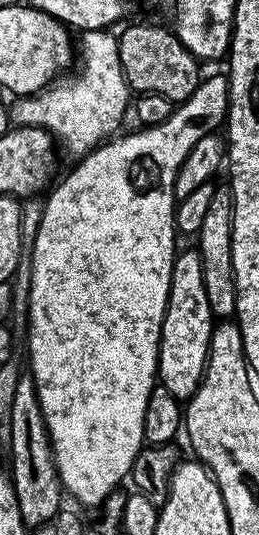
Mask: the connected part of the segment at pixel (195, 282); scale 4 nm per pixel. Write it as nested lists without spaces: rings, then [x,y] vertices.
[[[197,249],[179,250],[172,265],[168,305],[160,333],[158,378],[159,384],[181,403],[187,402],[199,387],[206,371],[215,326],[216,320],[208,305],[208,293],[204,293],[204,265],[200,261],[200,253]]]

